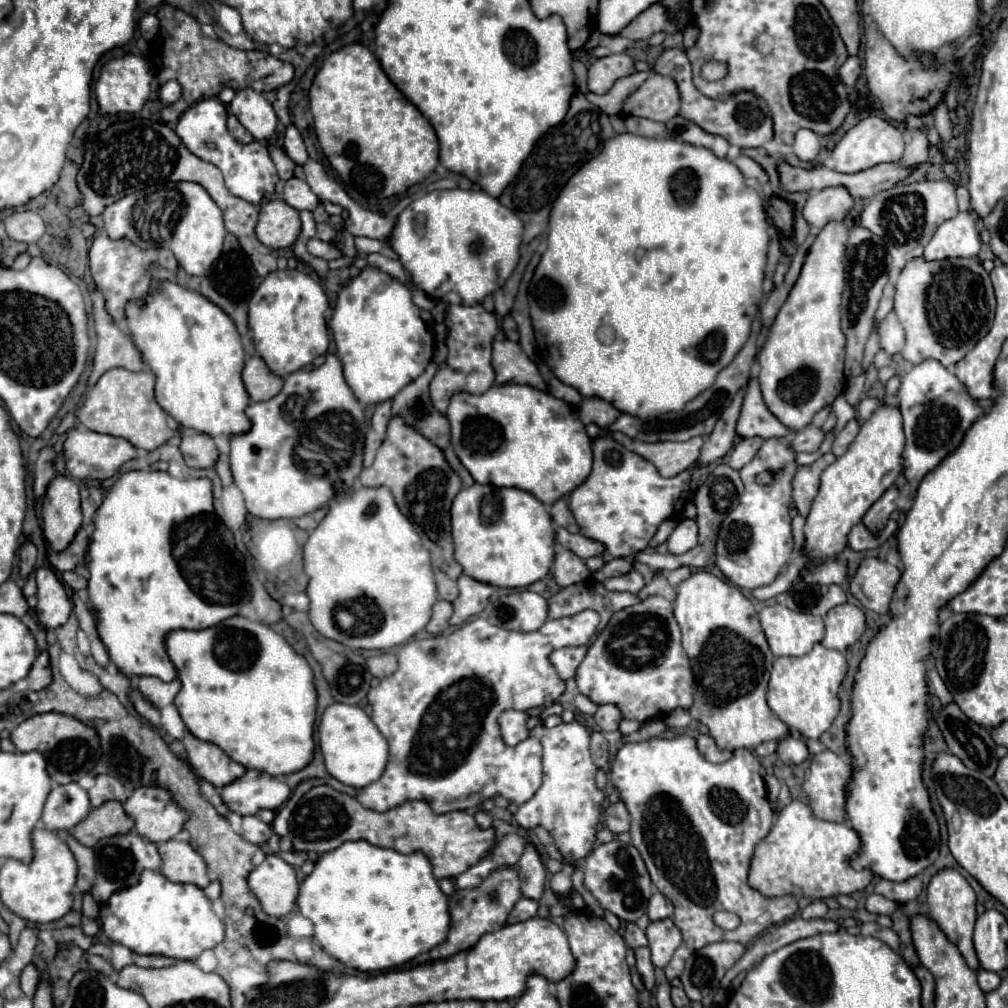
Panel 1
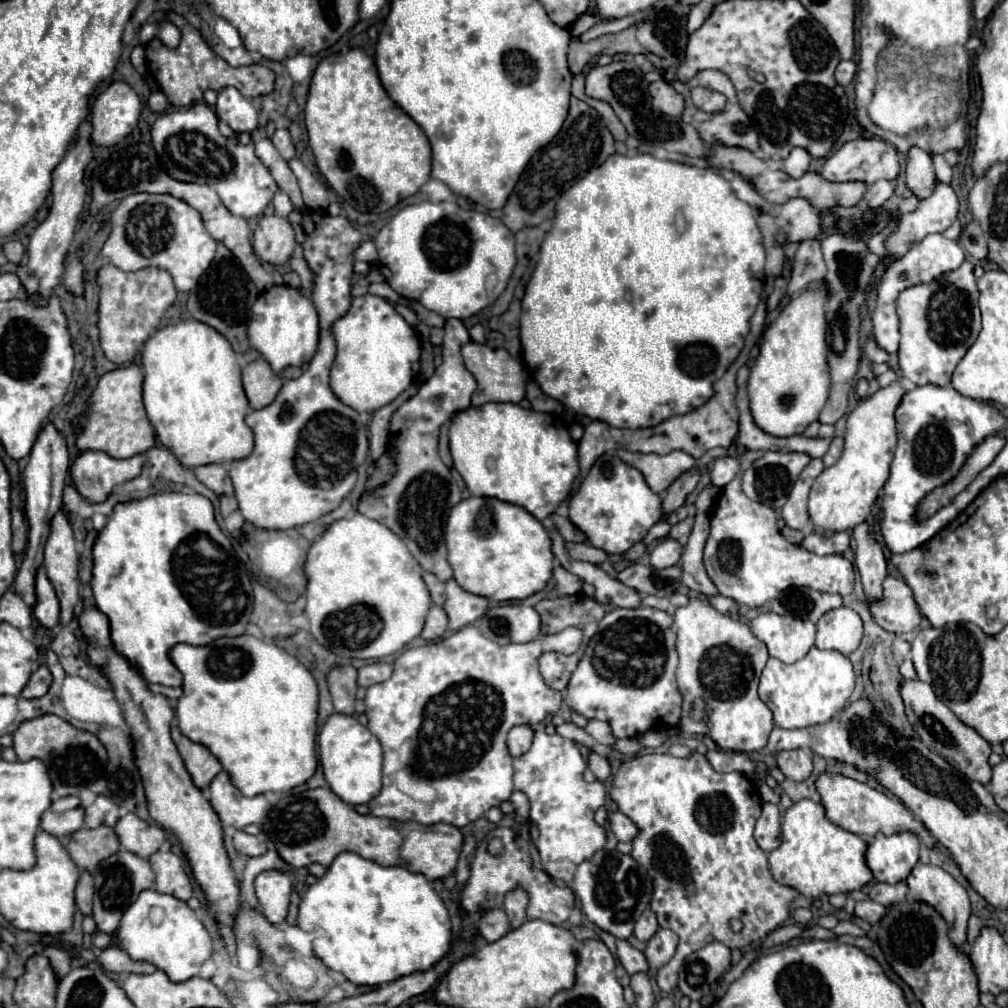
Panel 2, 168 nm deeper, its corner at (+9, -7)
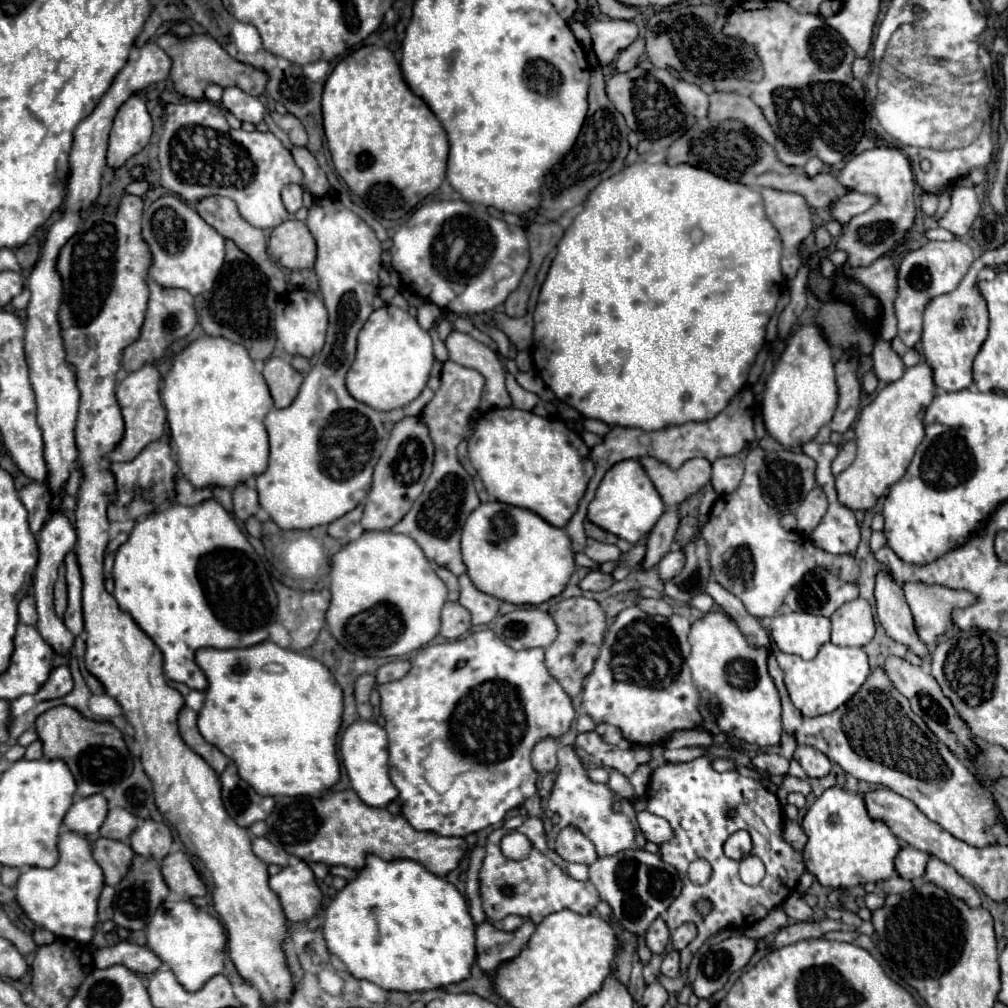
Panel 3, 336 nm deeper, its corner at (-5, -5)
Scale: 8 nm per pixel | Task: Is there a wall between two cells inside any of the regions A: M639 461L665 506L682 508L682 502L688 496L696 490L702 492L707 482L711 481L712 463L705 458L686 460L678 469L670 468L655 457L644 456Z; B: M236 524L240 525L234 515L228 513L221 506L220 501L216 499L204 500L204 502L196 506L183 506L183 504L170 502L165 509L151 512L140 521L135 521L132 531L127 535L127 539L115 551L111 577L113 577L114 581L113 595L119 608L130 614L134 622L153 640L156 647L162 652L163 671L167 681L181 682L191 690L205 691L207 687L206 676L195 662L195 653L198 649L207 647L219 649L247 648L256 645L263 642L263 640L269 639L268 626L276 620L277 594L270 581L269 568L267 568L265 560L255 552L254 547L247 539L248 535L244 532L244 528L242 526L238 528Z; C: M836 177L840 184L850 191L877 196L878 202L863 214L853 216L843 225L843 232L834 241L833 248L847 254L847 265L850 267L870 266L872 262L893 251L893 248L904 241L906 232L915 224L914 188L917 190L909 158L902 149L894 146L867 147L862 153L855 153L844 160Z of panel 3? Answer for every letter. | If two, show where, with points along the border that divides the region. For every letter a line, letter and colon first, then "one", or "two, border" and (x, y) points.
A: one
B: one
C: one

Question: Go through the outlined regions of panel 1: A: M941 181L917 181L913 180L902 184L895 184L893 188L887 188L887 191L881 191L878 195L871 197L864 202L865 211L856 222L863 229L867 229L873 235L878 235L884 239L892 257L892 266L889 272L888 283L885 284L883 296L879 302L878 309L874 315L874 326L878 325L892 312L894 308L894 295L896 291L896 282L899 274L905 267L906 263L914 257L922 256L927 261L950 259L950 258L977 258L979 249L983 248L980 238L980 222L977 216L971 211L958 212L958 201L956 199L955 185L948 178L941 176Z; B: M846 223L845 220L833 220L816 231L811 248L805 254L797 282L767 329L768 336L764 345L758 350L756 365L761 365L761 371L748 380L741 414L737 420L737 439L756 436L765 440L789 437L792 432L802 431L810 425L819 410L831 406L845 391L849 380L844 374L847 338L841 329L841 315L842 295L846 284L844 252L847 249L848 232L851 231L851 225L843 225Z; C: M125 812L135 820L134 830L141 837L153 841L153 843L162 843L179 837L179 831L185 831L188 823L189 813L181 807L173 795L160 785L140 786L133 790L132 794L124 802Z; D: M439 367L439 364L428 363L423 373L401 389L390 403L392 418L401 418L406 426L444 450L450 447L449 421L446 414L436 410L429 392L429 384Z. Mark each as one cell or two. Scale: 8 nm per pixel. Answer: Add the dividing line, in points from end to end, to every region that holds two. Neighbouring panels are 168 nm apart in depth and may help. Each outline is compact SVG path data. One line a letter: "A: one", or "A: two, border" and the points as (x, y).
A: two, border (958, 212), (945, 220), (934, 231), (924, 247), (922, 256)
B: two, border (756, 375), (764, 404), (791, 432)
C: one
D: one

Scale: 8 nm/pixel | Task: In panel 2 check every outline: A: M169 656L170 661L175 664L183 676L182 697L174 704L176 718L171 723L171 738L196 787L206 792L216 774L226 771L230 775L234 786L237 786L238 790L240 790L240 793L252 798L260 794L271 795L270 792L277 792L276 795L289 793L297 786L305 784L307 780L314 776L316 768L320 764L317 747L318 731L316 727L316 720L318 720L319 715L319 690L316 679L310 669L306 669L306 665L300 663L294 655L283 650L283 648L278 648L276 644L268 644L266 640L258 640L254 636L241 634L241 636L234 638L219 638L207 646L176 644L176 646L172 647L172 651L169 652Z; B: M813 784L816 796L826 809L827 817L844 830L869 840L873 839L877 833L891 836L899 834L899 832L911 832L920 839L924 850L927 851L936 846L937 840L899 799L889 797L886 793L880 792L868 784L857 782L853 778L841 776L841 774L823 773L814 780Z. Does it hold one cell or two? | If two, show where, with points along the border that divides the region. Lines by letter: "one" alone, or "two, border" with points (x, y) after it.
A: two, border (176, 718), (178, 728), (193, 741), (201, 743), (219, 761), (223, 770)
B: one

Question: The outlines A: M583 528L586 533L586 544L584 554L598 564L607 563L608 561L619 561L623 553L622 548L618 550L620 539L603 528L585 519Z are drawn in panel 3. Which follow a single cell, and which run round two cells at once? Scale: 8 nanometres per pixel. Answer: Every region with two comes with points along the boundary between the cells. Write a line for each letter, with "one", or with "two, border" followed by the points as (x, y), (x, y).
A: two, border (587, 538), (591, 537), (606, 543), (617, 543)

